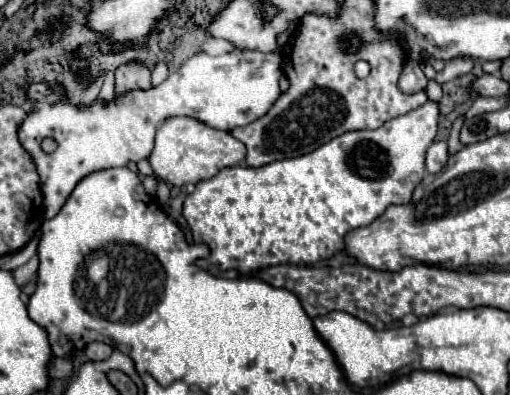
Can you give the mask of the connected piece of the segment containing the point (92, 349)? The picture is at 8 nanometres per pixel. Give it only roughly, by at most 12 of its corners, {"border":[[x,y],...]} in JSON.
{"border":[[90,342],[84,348],[88,360],[106,360],[112,346]]}

